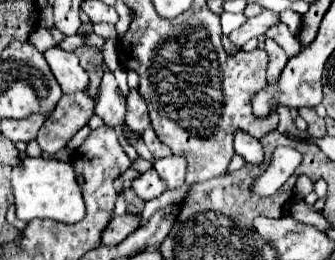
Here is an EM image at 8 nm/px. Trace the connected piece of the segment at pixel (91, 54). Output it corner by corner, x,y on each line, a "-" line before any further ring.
78,47
74,51
80,59
80,65
88,71
90,75
90,85
88,85
88,93
94,95
100,87
100,81
102,81
102,53
96,49
96,47

